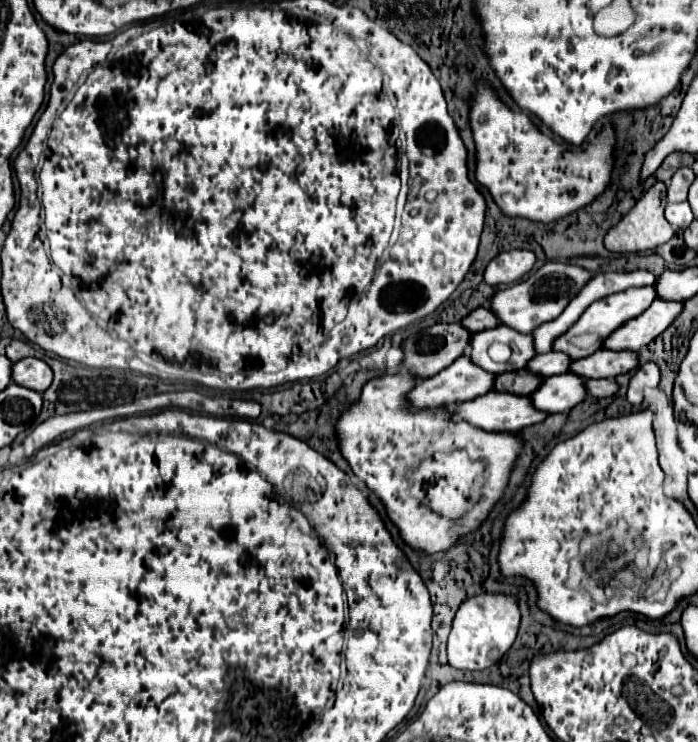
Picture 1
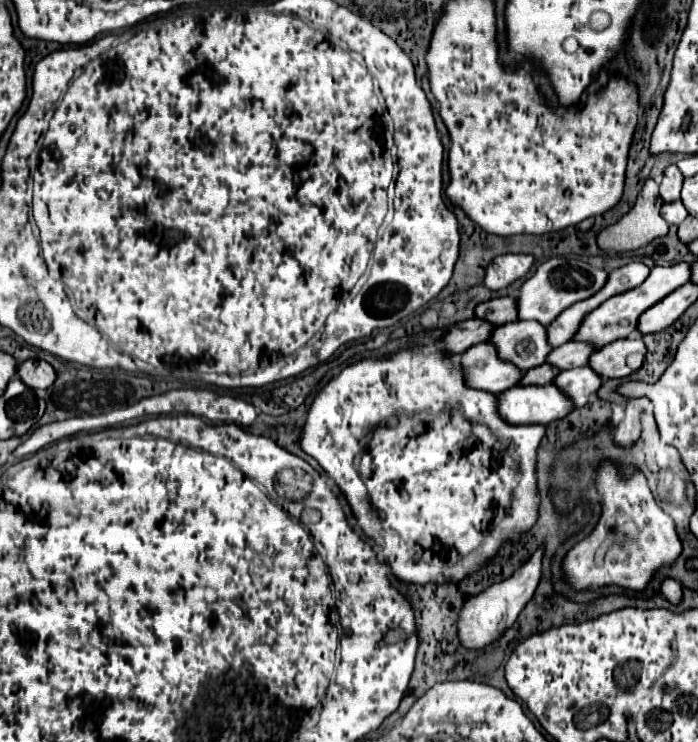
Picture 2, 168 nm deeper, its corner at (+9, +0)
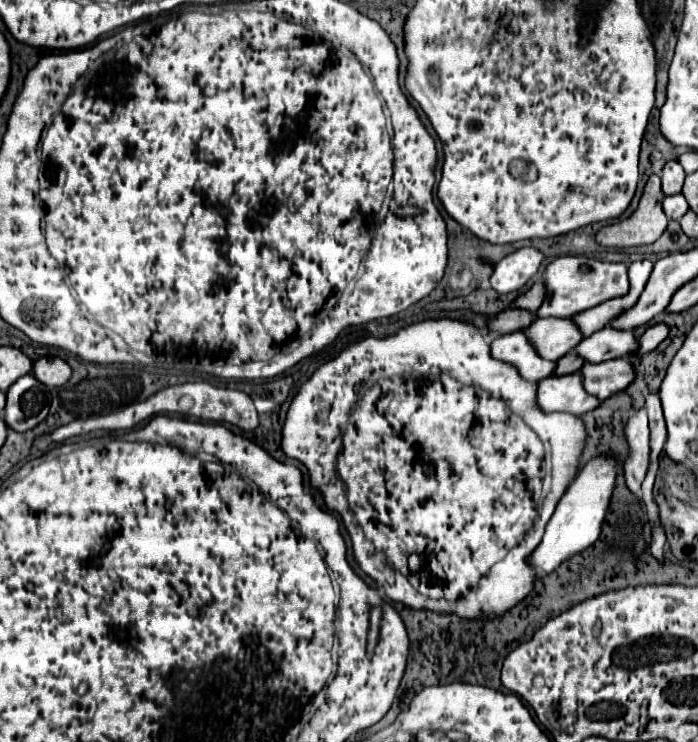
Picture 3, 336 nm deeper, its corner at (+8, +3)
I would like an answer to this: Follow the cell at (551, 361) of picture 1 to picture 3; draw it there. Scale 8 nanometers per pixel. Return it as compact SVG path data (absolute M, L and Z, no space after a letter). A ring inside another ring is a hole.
M605 326L589 338L583 338L573 352L577 352L577 356L585 362L599 364L613 358L627 358L633 354L633 348L637 348L637 336L633 332L615 332Z

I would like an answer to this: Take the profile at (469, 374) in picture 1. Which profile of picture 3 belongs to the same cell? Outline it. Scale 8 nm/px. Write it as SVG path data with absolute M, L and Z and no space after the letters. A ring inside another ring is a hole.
M511 332L495 338L491 342L491 358L515 366L519 374L529 382L537 382L545 376L551 376L555 364L555 362L541 360L537 352L533 352L523 332Z

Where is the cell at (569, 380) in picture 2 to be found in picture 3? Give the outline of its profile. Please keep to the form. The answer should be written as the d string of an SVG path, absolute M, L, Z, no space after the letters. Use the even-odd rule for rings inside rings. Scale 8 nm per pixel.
M623 358L609 360L605 364L585 364L579 372L583 374L585 392L599 400L625 390L627 384L633 382L633 364Z

